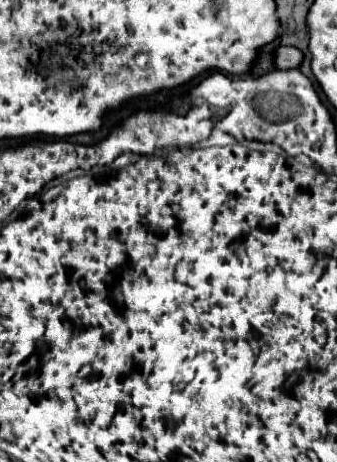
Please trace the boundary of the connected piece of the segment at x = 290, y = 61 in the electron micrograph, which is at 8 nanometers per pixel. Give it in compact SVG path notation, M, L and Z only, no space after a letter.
M292 46L278 48L278 52L276 52L276 66L282 68L282 70L300 68L302 60L304 60L304 54L298 48L292 48Z

